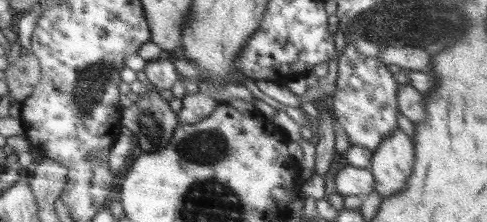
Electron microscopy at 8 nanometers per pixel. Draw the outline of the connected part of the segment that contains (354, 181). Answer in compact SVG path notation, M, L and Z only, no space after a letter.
M346 164L336 173L336 192L344 196L367 196L374 189L375 179L369 168L358 168Z

